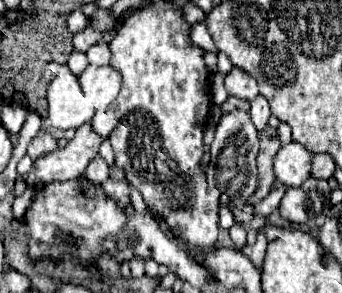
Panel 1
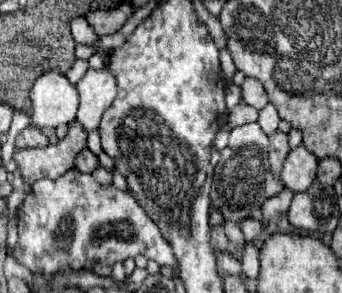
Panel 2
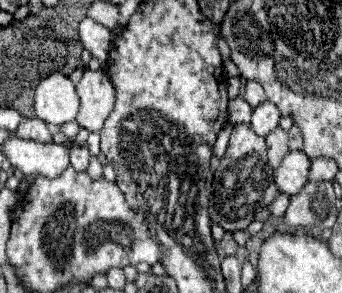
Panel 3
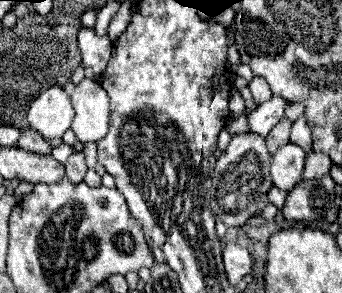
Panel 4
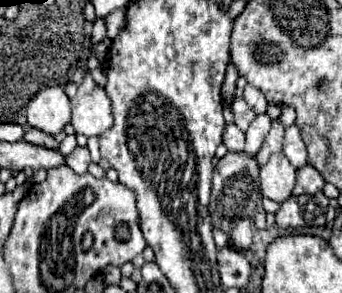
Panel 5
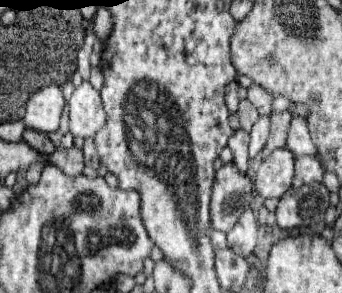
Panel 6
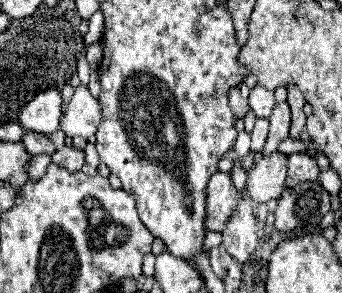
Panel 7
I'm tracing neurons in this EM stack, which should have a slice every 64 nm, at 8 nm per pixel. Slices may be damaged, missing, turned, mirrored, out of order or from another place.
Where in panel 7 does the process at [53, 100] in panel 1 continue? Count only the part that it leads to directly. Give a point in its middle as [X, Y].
[43, 114]

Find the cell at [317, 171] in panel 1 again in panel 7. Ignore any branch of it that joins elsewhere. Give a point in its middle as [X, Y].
[302, 168]

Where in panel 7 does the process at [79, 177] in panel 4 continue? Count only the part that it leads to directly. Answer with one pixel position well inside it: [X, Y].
[73, 160]

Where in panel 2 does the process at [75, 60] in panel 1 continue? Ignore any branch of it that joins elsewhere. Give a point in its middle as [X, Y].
[78, 69]

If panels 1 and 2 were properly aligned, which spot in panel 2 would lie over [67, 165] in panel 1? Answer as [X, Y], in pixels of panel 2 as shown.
[59, 161]

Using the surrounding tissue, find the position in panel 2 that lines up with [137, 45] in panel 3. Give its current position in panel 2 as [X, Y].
[138, 48]

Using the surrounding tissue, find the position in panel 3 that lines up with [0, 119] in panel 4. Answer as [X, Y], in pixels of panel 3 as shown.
[3, 107]

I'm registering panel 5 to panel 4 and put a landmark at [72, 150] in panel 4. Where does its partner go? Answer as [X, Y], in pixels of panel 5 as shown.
[78, 142]

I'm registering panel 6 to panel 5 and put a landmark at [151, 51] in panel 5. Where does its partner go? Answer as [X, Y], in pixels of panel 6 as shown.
[149, 48]

